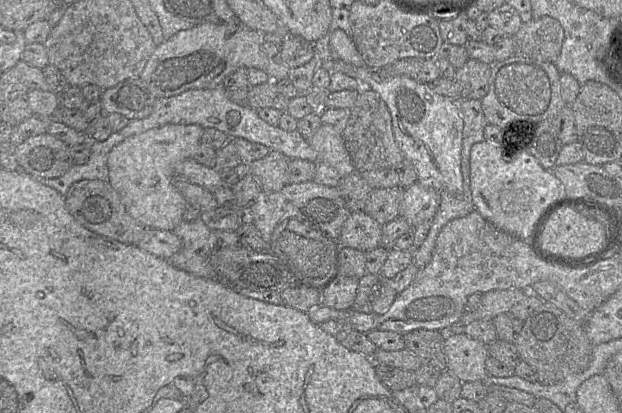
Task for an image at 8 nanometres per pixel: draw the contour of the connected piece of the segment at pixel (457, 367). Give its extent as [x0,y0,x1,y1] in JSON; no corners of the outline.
[444,333,489,382]

